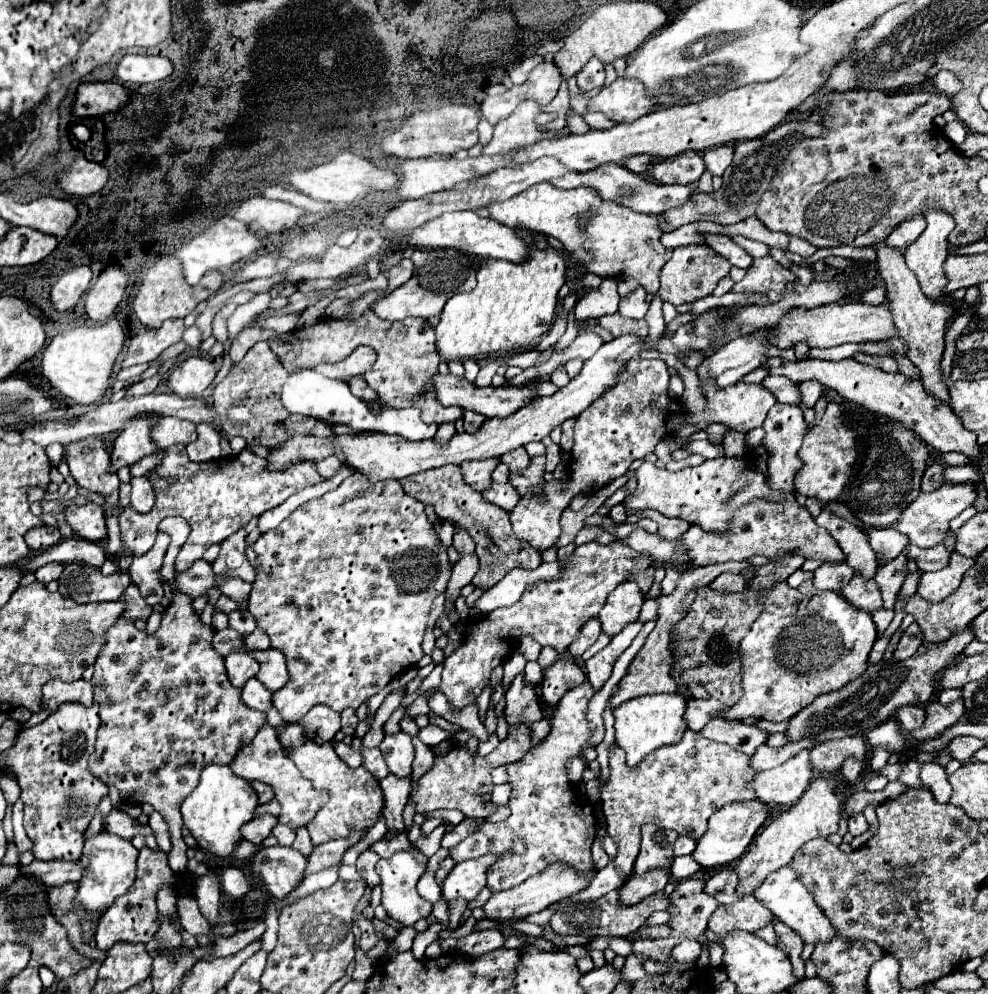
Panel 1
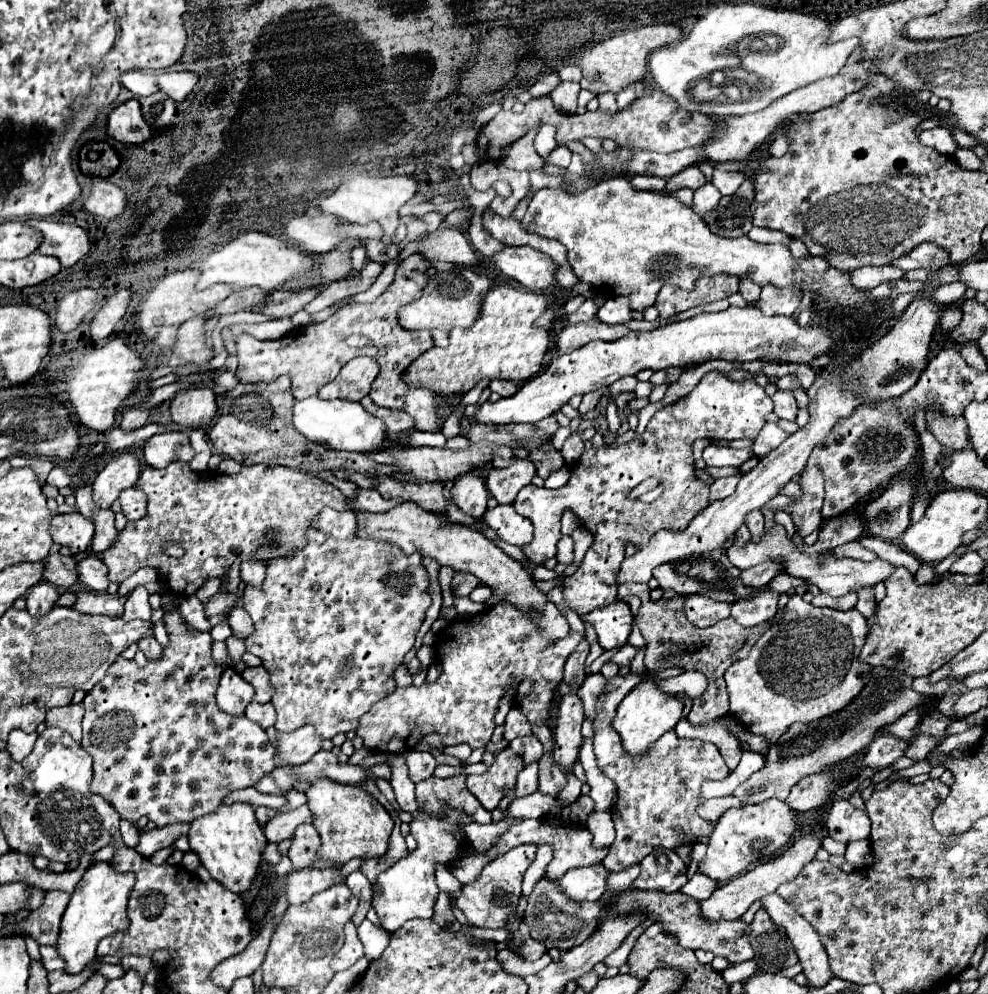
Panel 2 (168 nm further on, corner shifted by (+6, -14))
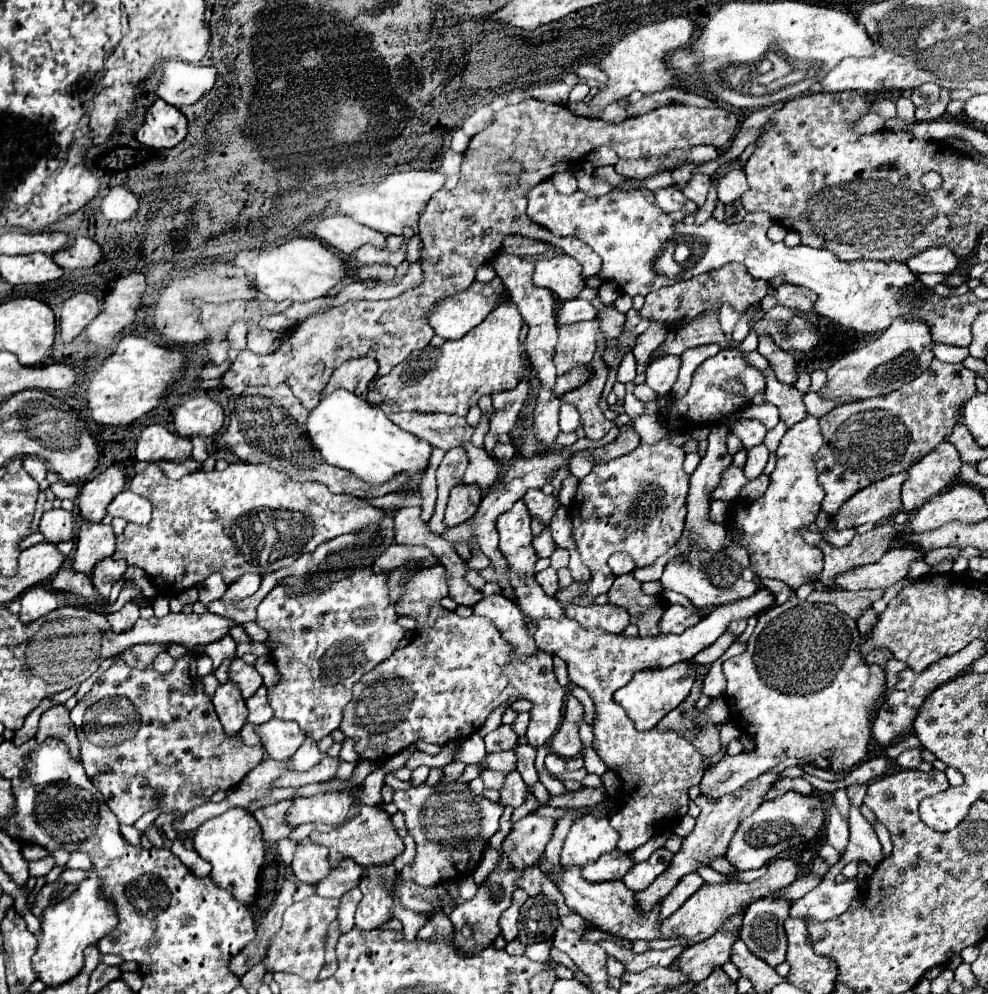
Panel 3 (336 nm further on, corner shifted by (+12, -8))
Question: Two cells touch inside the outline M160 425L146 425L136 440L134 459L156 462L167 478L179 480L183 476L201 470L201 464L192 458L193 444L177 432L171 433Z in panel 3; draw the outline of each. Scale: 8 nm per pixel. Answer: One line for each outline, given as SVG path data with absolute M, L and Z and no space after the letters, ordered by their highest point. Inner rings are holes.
M146 425L136 440L136 456L134 459L145 462L182 462L192 458L193 444L177 432L171 433L160 425Z
M193 458L182 462L161 461L157 464L158 467L163 470L163 474L173 480L179 480L183 476L189 476L190 473L200 471L202 467L202 463L198 463L196 460L193 460Z

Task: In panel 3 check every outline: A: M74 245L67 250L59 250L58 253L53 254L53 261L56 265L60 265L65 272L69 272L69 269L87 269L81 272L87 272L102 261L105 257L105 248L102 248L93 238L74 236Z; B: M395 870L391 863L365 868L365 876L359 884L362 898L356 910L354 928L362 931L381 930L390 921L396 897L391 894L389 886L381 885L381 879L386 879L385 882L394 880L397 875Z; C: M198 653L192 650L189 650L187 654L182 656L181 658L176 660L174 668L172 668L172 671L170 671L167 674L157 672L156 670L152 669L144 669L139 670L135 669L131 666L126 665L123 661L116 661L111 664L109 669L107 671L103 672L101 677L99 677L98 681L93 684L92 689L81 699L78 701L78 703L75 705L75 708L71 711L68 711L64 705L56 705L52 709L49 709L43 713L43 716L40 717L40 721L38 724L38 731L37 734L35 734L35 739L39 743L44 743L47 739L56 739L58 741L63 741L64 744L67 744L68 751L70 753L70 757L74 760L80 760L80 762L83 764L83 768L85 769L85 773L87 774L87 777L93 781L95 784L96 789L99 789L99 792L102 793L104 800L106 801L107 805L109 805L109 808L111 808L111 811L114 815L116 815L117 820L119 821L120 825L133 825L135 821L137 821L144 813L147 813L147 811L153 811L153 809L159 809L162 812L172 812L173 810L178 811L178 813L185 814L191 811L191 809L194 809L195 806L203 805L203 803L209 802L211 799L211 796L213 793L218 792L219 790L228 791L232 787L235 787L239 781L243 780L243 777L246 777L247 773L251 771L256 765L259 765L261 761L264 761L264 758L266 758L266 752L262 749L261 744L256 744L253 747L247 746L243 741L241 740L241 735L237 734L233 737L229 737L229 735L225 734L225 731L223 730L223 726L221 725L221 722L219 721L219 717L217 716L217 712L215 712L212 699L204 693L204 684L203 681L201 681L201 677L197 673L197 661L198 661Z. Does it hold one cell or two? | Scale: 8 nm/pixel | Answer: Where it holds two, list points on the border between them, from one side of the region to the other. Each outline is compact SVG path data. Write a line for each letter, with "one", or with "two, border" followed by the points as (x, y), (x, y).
A: one
B: one
C: two, border (70, 711), (69, 718), (79, 743), (80, 759)

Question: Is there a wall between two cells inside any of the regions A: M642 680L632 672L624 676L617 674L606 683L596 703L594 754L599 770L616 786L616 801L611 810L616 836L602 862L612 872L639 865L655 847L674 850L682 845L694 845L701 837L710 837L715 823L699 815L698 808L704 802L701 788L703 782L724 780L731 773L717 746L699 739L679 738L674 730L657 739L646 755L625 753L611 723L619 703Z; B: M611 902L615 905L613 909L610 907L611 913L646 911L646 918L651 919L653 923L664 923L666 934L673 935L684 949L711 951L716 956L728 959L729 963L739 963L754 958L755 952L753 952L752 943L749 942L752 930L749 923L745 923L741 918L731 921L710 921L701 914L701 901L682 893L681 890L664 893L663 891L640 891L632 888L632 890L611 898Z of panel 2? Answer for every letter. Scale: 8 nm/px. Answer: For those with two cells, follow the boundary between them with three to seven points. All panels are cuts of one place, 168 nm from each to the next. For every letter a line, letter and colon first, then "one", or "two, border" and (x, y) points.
A: one
B: one

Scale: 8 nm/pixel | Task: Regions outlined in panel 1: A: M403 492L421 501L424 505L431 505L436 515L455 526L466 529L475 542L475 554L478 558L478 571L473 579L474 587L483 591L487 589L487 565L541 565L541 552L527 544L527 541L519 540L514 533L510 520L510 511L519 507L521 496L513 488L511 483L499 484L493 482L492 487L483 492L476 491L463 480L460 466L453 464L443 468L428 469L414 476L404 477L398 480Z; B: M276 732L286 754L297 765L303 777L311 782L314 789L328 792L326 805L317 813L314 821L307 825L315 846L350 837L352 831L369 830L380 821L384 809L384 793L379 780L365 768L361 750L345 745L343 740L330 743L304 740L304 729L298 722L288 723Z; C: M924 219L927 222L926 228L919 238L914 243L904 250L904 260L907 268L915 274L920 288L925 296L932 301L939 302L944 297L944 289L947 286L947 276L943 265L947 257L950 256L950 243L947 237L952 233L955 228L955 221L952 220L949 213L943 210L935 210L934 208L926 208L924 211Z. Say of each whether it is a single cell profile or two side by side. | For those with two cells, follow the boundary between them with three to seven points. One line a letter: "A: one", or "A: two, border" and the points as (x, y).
A: two, border (482, 492), (482, 496), (488, 502), (497, 504), (509, 512)
B: two, border (332, 742), (331, 747), (341, 760), (352, 767), (363, 766)
C: one

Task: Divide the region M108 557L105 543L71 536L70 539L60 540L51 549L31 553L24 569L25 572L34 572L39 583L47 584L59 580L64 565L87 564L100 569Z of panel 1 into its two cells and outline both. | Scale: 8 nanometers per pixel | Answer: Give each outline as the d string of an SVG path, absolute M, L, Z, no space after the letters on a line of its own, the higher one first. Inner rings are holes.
M71 536L70 539L62 539L60 543L40 553L31 553L27 558L25 572L35 572L39 567L57 562L60 564L87 564L91 568L100 569L107 561L105 543L87 541L87 539Z
M51 562L39 567L34 574L39 583L47 584L59 580L62 571L64 571L64 564Z

